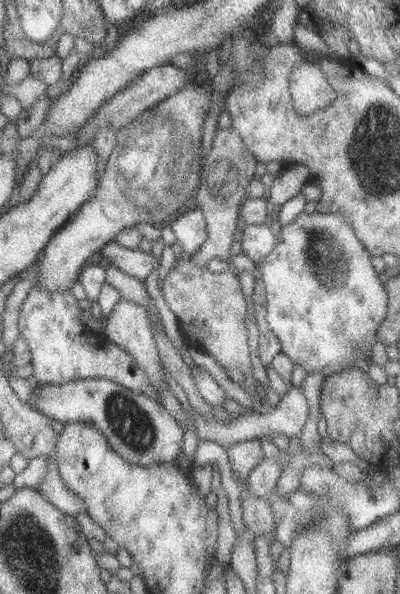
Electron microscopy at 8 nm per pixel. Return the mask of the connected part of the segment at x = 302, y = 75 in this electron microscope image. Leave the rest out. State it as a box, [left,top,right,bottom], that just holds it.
[288,62,334,116]

